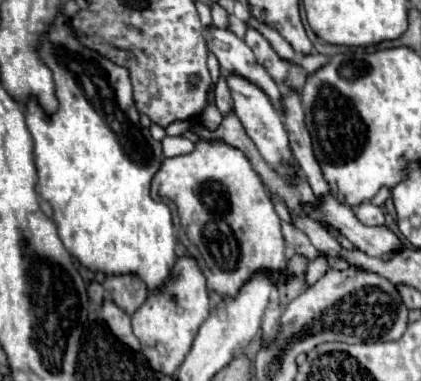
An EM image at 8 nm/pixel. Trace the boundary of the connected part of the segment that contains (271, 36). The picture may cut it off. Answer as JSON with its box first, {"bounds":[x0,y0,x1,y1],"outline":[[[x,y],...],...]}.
{"bounds":[249,17,295,63],"outline":[[[255,17],[249,19],[249,27],[257,29],[257,31],[269,41],[269,45],[275,49],[275,53],[277,53],[283,61],[287,61],[287,63],[295,63],[295,51],[293,51],[293,47],[291,47],[291,45],[289,45],[289,43],[287,43],[275,29],[271,29],[269,25],[257,21]]]}

